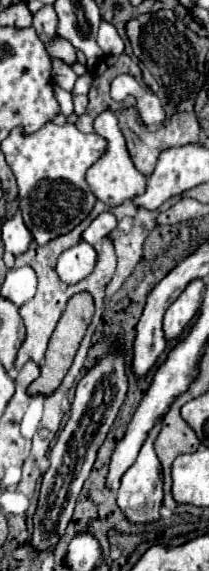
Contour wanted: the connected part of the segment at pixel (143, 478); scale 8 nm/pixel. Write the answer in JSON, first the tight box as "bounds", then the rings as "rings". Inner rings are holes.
{"bounds":[117,421,163,523],"rings":[[[157,421],[157,427],[153,427],[153,431],[149,431],[149,439],[145,439],[133,467],[129,467],[129,471],[125,471],[125,475],[121,477],[119,489],[117,489],[117,505],[127,515],[127,519],[133,523],[149,523],[149,521],[159,519],[159,507],[163,503],[161,461],[157,459],[157,453],[155,453],[155,439],[159,433],[161,433],[161,421]]]}

